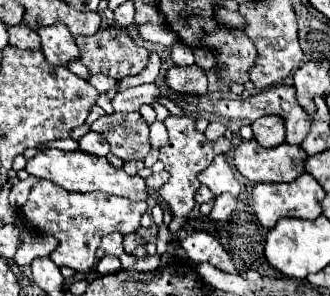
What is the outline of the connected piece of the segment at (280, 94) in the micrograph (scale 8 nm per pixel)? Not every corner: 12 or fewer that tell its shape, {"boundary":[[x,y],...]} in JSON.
{"boundary":[[272,86],[244,100],[218,100],[228,118],[284,118],[286,144],[302,144],[312,122],[294,88]]}

